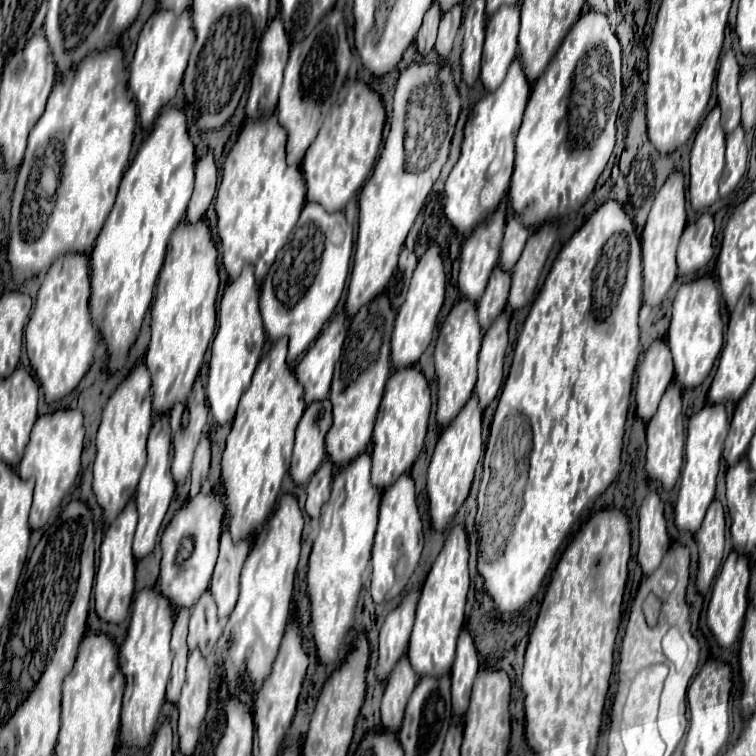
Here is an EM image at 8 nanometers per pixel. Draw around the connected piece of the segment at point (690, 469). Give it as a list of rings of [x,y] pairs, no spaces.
[[[704,405],[698,413],[688,417],[688,433],[684,447],[684,467],[680,475],[680,491],[674,507],[674,521],[678,529],[696,533],[700,529],[700,521],[714,499],[716,491],[716,475],[720,471],[720,455],[724,449],[724,439],[728,433],[728,415],[724,405]]]

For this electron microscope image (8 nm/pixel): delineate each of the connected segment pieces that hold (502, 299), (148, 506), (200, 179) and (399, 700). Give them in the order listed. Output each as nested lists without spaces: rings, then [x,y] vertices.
[[[496,265],[496,269],[492,271],[492,275],[488,279],[486,291],[484,291],[484,295],[480,297],[480,301],[476,305],[482,329],[488,329],[488,325],[506,307],[508,291],[510,291],[510,273],[506,269],[502,269],[500,265]]]
[[[158,415],[154,419],[154,425],[152,425],[150,437],[148,437],[146,467],[144,467],[144,471],[140,475],[140,481],[138,481],[138,487],[136,487],[138,527],[136,527],[136,533],[134,533],[134,543],[132,543],[132,551],[134,551],[136,559],[146,557],[154,549],[162,519],[168,511],[170,499],[172,499],[174,489],[176,489],[176,483],[172,479],[172,473],[170,473],[170,447],[172,447],[170,445],[170,427],[168,427],[168,421],[166,421],[166,415]]]
[[[208,151],[204,157],[196,161],[196,183],[194,183],[194,193],[188,205],[188,221],[196,223],[198,219],[204,217],[214,193],[216,193],[216,165],[212,159],[212,151]]]
[[[406,653],[398,659],[392,673],[386,679],[386,691],[382,697],[382,725],[388,731],[398,731],[404,719],[404,707],[408,703],[408,697],[412,695],[412,689],[416,687],[418,675],[408,663]]]

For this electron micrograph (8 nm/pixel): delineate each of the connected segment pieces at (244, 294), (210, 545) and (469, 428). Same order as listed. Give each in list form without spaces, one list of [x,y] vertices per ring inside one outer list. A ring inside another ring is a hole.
[[[252,267],[244,269],[244,273],[238,279],[230,281],[220,299],[218,329],[216,329],[216,337],[212,341],[210,377],[208,377],[208,385],[206,385],[208,409],[210,409],[214,423],[218,423],[218,425],[232,421],[238,401],[240,401],[242,393],[248,389],[250,377],[262,355],[266,335],[264,335],[262,317],[258,311],[258,299],[260,299],[260,287],[254,279]]]
[[[200,491],[196,497],[190,497],[170,519],[166,525],[160,547],[162,547],[162,563],[160,563],[160,591],[166,595],[178,609],[180,607],[192,607],[198,597],[208,589],[212,569],[216,563],[216,553],[218,553],[218,537],[222,531],[222,519],[224,519],[224,505],[220,501],[218,493],[204,493]],[[182,537],[192,537],[194,539],[194,551],[192,555],[178,565],[176,563],[176,551],[180,545]]]
[[[472,393],[468,403],[464,405],[464,409],[460,409],[460,413],[456,415],[456,419],[444,427],[444,431],[434,447],[434,455],[432,455],[432,461],[428,467],[426,493],[428,493],[428,501],[430,501],[432,525],[438,531],[442,531],[446,527],[446,523],[454,517],[454,513],[460,509],[460,505],[464,503],[464,499],[470,493],[474,469],[482,457],[480,429],[482,429],[482,409],[480,409],[476,393]]]

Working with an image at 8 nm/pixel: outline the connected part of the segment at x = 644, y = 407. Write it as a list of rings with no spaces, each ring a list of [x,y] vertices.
[[[654,339],[642,353],[636,367],[636,413],[648,421],[656,413],[656,405],[674,377],[672,355],[662,339]]]

